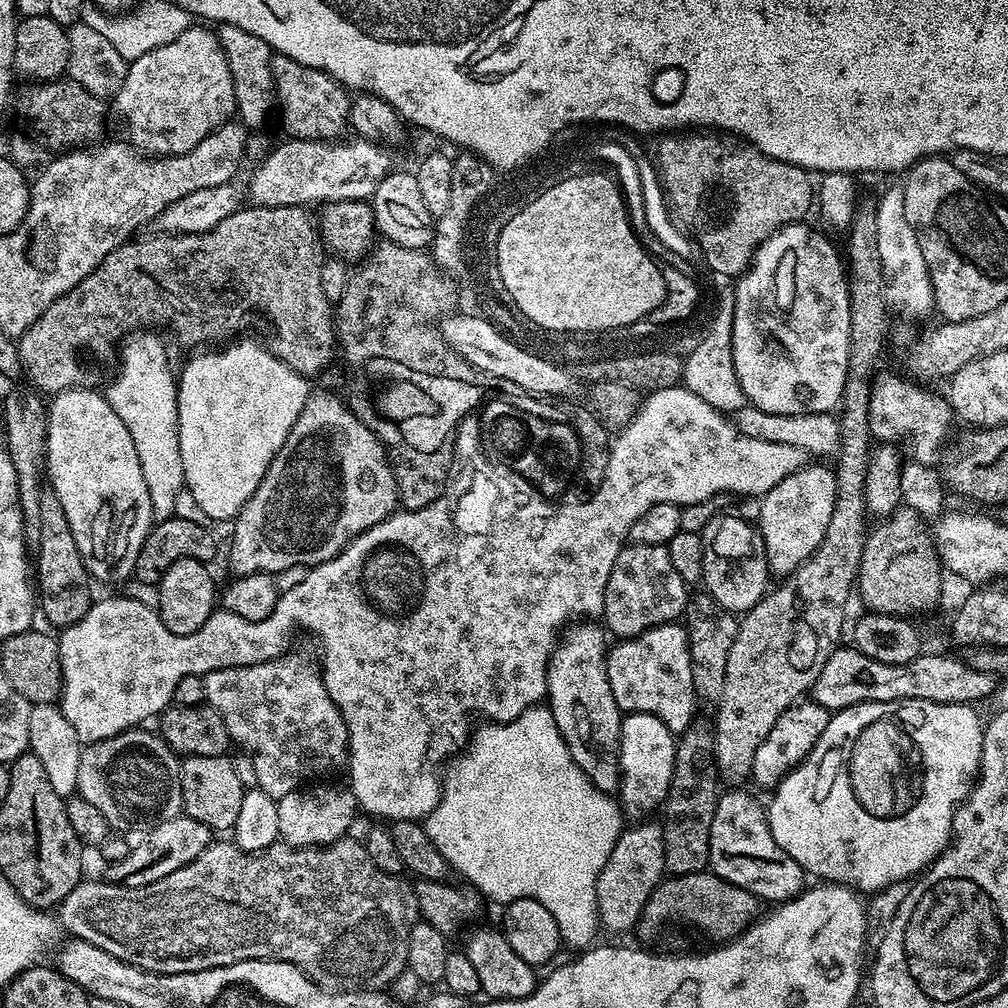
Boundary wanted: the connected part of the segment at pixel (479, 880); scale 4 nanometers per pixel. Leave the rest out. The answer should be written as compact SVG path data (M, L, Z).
M537 706L528 708L518 718L514 718L505 724L488 722L483 725L485 728L477 727L471 733L470 739L466 745L464 757L453 759L452 776L445 775L442 780L442 791L440 801L436 809L426 818L426 827L430 834L430 842L438 846L438 850L446 858L449 869L461 872L465 876L467 883L480 893L481 897L497 900L500 906L505 906L516 899L536 899L542 905L546 906L554 916L554 921L558 924L560 939L565 945L576 950L584 950L593 943L592 940L598 933L598 917L596 914L596 883L598 874L602 866L606 866L606 858L610 858L610 850L614 850L616 841L620 839L622 831L622 809L615 799L609 793L598 790L582 774L582 770L574 762L574 758L568 749L568 743L562 738L558 726L554 722L554 714L551 708L547 706Z

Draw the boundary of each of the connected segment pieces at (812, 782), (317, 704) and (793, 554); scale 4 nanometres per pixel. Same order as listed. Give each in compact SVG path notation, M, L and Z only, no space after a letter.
M901 700L895 704L856 704L853 708L843 708L835 713L829 719L826 730L822 730L822 738L818 738L814 750L810 750L808 757L776 785L771 793L772 801L767 801L766 815L774 842L778 842L778 846L782 846L782 850L786 850L786 854L790 854L790 858L794 858L809 877L817 876L815 879L820 882L843 884L845 889L860 894L881 892L899 880L919 877L943 854L953 839L952 823L956 811L967 801L968 793L980 774L984 724L976 717L976 711L970 704L925 704L922 700Z
M285 654L277 660L251 664L241 668L220 668L204 677L207 703L226 722L229 741L241 744L252 759L255 787L262 789L272 800L307 785L315 776L336 772L348 763L348 727L336 703L326 690L323 677L312 664L303 664L296 656Z
M815 462L800 468L790 478L782 478L774 490L759 501L758 527L764 537L764 549L768 570L773 577L785 578L798 570L818 550L824 540L826 526L830 526L830 514L834 514L836 474L831 467L823 468Z

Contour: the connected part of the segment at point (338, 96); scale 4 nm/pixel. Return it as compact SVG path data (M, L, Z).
M273 55L272 73L274 74L274 86L276 87L276 103L278 105L278 120L284 123L287 134L294 140L320 140L336 142L345 131L349 131L348 110L350 107L350 92L339 80L334 79L323 68L311 68L300 60L289 56Z

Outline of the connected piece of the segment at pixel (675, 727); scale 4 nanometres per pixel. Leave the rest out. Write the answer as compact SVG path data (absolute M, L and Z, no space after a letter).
M673 622L646 630L633 640L613 643L608 652L608 681L614 694L614 702L621 713L645 712L658 718L674 734L682 734L690 723L688 696L690 697L690 657L688 654L688 630L683 623Z

